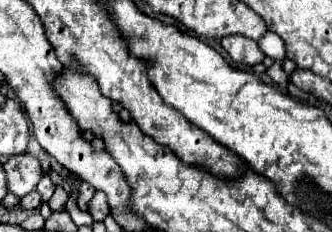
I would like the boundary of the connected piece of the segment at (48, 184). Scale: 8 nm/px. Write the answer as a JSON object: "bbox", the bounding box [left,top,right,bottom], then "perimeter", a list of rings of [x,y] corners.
{"bbox":[36,175,54,201],"perimeter":[[[44,175],[44,177],[40,179],[40,183],[38,183],[36,189],[38,189],[38,193],[42,195],[44,201],[50,201],[50,197],[52,197],[52,193],[54,193],[54,185],[52,185],[52,181],[50,181],[48,175]]]}

